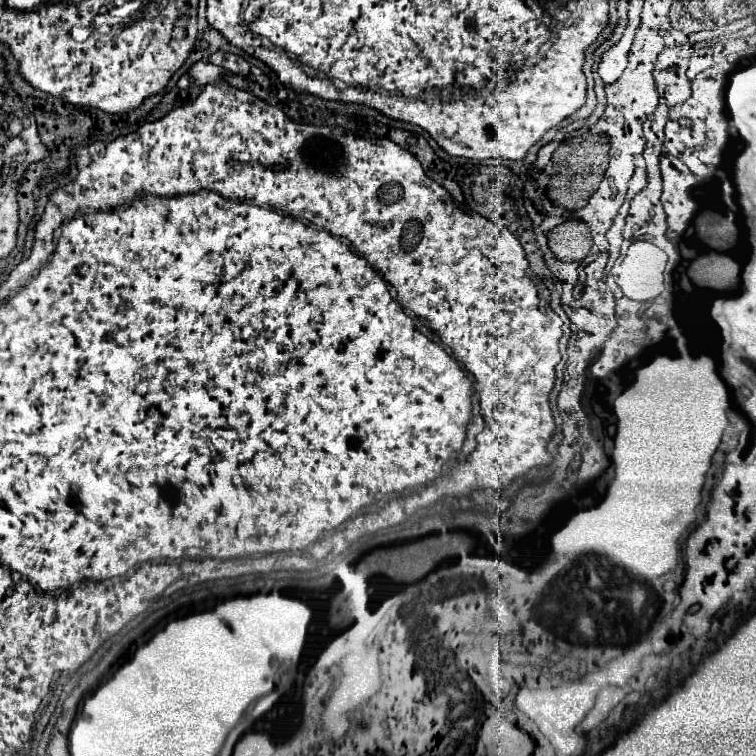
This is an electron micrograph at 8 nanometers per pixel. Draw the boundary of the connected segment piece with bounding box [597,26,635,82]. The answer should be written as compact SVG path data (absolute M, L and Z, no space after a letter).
M625 26L623 38L617 44L613 44L607 52L601 54L597 72L603 78L603 82L615 82L621 76L621 72L625 70L625 64L627 64L627 52L631 48L633 38L635 38L635 30L631 30L631 26Z

